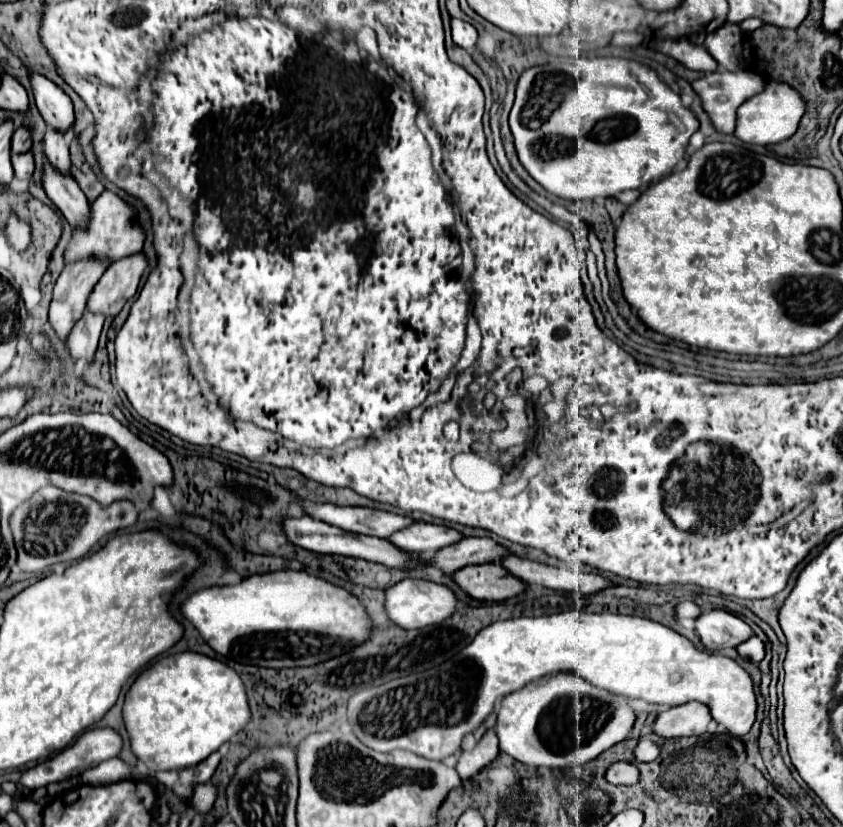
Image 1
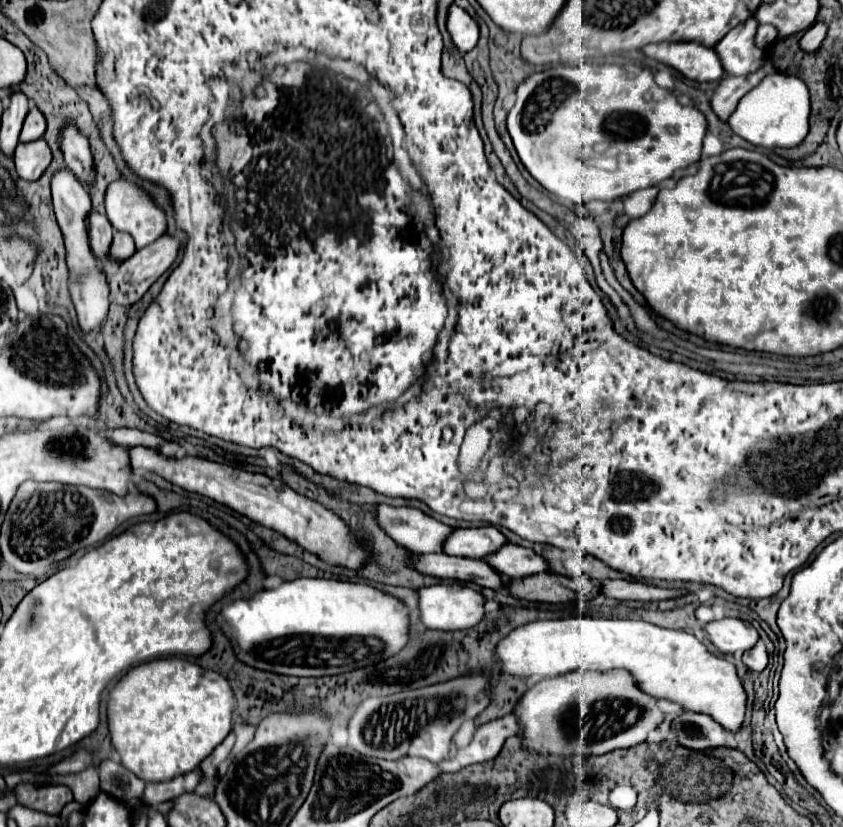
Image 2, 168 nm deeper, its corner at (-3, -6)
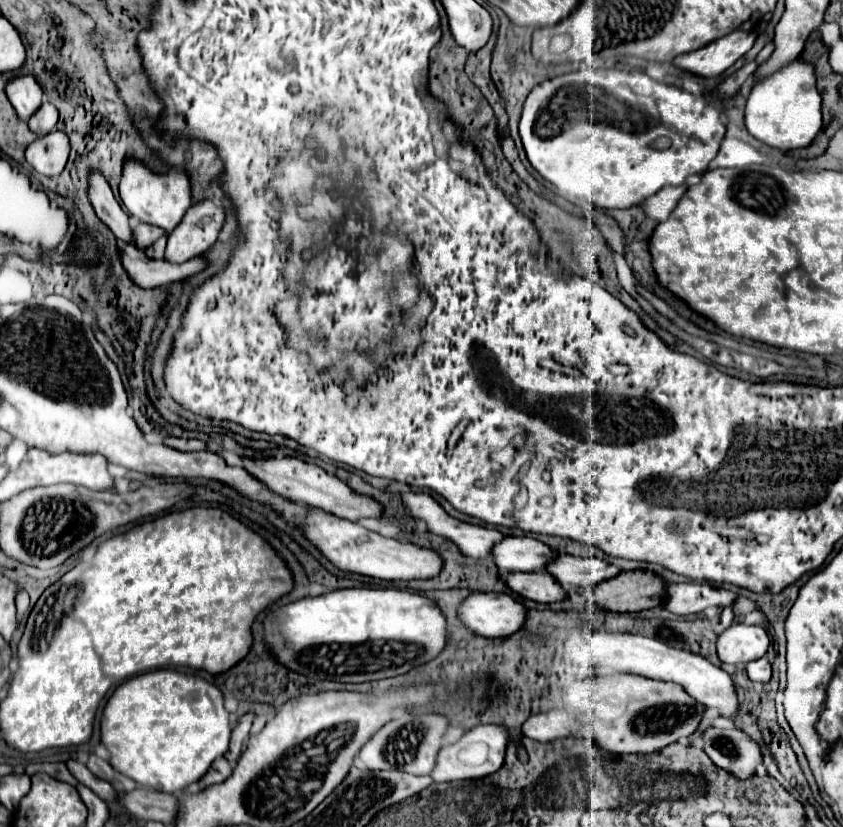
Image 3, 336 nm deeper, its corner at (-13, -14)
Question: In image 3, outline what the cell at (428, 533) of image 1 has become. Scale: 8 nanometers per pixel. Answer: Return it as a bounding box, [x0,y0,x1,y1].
[491,537,555,571]

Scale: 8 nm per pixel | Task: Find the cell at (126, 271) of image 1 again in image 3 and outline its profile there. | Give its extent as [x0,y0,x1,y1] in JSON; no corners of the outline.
[165,201,225,263]

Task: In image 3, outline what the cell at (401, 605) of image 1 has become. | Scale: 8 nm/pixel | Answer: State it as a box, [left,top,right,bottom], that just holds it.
[457,593,525,637]

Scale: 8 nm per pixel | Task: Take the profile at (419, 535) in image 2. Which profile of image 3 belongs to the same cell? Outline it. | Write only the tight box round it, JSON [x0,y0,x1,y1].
[403,493,505,559]

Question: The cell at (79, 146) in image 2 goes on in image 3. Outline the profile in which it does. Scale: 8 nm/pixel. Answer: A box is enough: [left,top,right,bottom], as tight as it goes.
[87,169,131,243]

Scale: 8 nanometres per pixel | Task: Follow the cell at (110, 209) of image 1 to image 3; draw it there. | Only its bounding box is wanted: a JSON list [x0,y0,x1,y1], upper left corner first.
[119,159,191,259]

